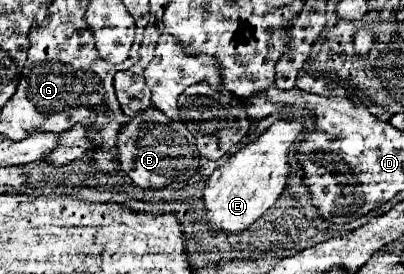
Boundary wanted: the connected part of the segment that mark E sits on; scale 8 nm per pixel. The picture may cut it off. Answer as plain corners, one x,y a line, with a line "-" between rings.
303,119
275,121
257,141
245,145
239,153
231,155
229,161
215,169
203,189
205,221
209,231
241,233
249,229
283,193
289,171
289,149
295,139
303,133

